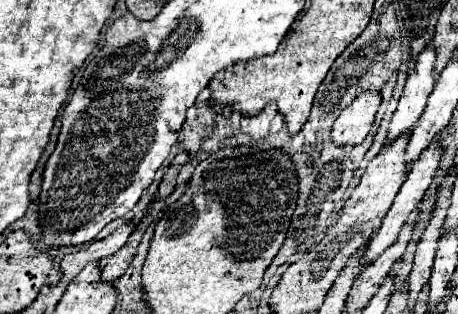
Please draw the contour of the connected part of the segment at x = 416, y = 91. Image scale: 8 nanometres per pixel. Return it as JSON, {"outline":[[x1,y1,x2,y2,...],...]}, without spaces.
{"outline":[[430,41,426,45,426,49,416,55,414,65,410,67,404,93,400,97,398,109,396,109,396,113,390,121,390,127,388,127,388,139,386,139,388,143,394,141,400,133,408,131,420,119,420,115,426,107,426,99,434,89,432,81,436,83,434,61,436,61,436,49]]}

